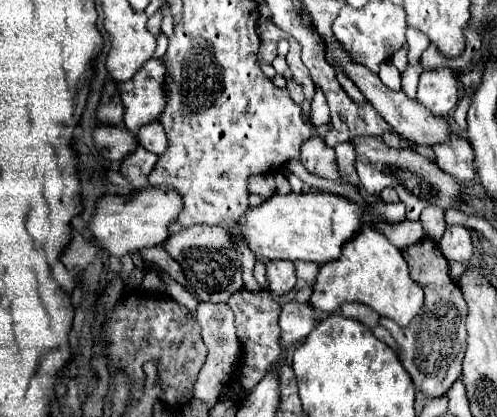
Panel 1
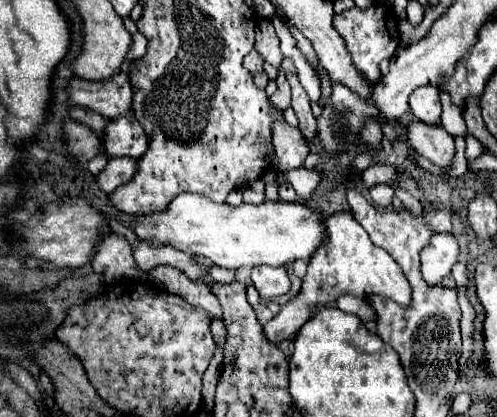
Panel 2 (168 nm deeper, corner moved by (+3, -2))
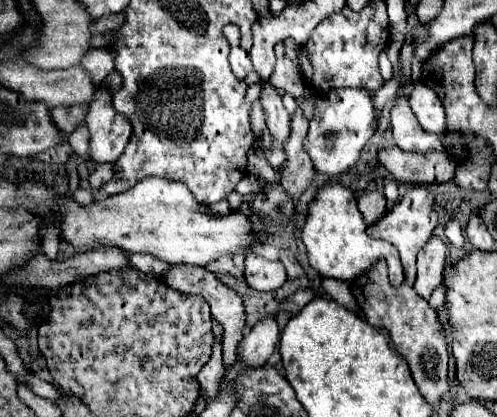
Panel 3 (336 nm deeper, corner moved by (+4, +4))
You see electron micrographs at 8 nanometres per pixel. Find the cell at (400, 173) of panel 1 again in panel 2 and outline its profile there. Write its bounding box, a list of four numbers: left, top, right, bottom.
[362,165,398,187]

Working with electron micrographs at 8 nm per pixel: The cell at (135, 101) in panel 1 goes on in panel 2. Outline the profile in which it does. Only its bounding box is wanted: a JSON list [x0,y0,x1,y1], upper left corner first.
[66,73,132,119]

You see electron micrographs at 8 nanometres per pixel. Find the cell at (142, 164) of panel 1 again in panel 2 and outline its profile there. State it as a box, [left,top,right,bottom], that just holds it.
[96,159,136,193]

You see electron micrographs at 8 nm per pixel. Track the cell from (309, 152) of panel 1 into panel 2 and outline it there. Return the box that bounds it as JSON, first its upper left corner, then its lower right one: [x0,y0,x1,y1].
[272,119,310,171]

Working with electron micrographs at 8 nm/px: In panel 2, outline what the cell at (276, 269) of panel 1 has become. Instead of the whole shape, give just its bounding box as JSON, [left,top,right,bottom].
[250,267,290,299]

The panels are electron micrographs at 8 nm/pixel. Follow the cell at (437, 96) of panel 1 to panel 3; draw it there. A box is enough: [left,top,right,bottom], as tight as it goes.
[409,81,445,135]

